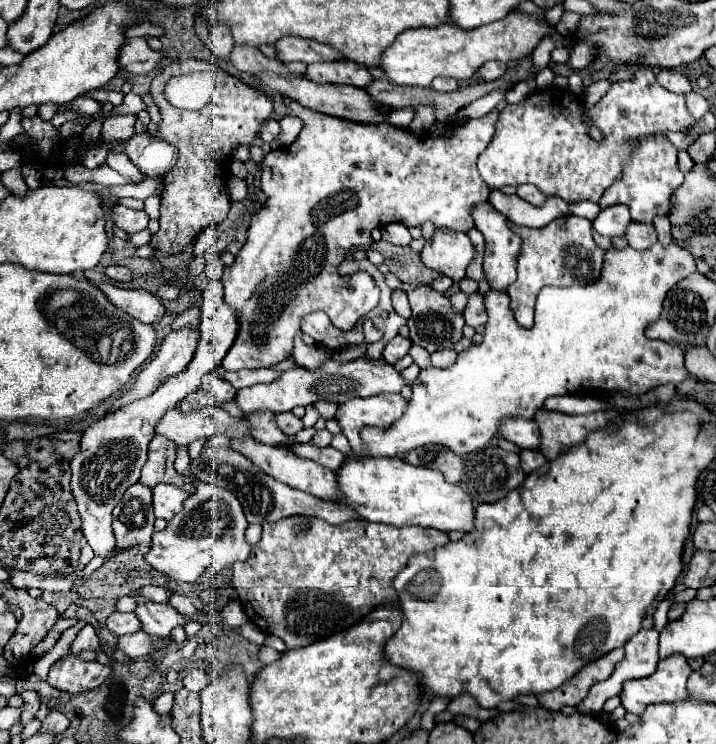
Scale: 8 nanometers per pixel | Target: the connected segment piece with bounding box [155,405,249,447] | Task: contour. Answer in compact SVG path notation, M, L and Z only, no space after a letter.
M209 405L197 411L181 413L177 407L171 407L155 427L157 435L163 435L177 445L189 445L199 437L211 437L215 433L227 433L233 437L249 435L245 419L233 419L223 409Z

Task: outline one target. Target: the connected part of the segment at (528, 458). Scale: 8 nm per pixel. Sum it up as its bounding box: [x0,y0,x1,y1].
[519,449,547,473]

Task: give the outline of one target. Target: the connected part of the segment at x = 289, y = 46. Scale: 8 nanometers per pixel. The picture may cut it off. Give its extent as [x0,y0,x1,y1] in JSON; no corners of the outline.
[275,37,343,63]

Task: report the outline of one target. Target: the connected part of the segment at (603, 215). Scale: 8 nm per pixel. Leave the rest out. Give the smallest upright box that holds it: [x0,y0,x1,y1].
[593,205,631,239]

